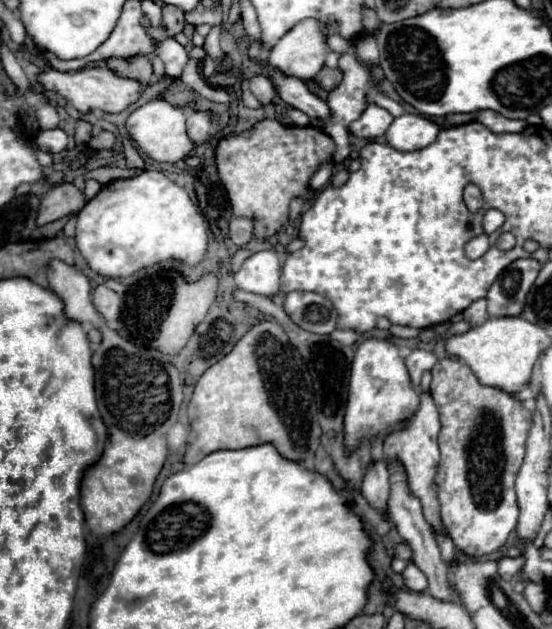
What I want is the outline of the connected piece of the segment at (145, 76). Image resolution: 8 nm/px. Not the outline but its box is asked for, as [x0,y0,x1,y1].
[107,54,153,86]

